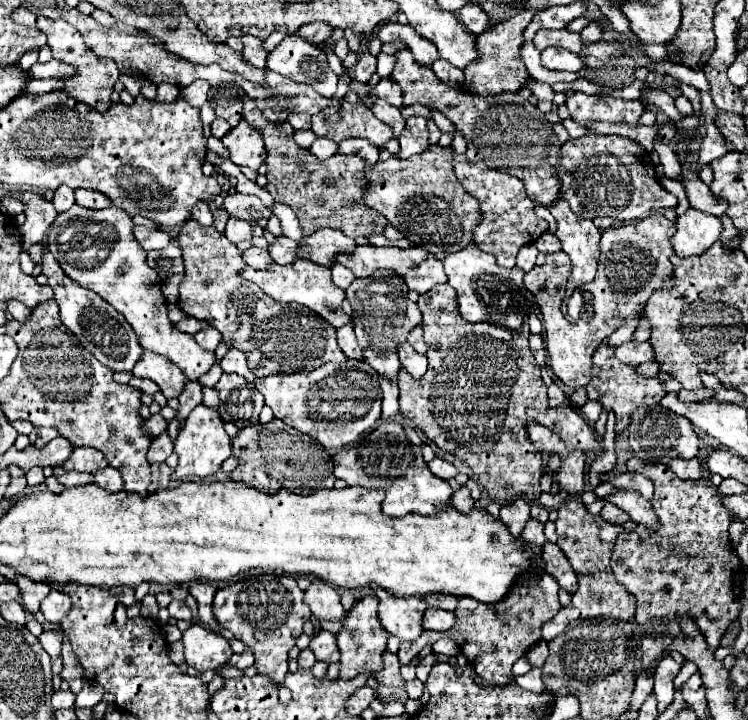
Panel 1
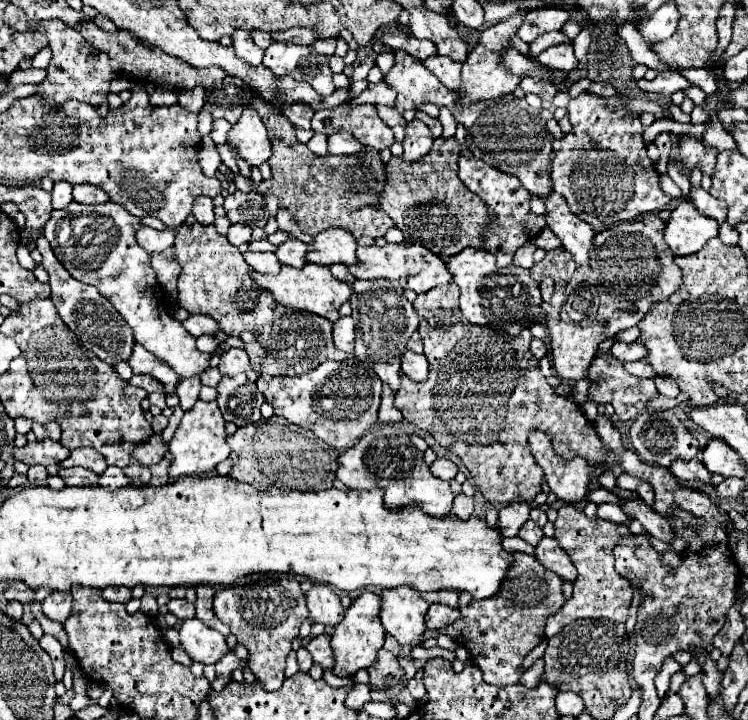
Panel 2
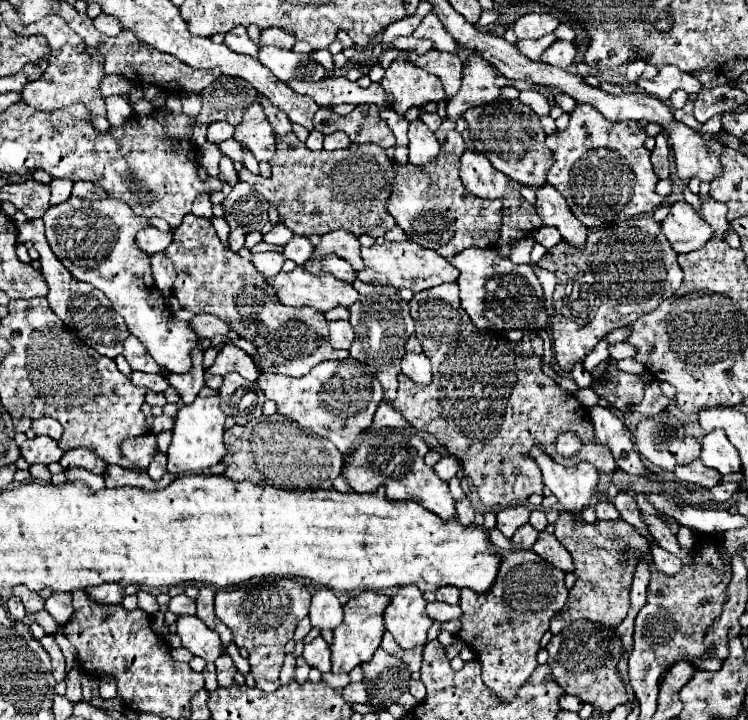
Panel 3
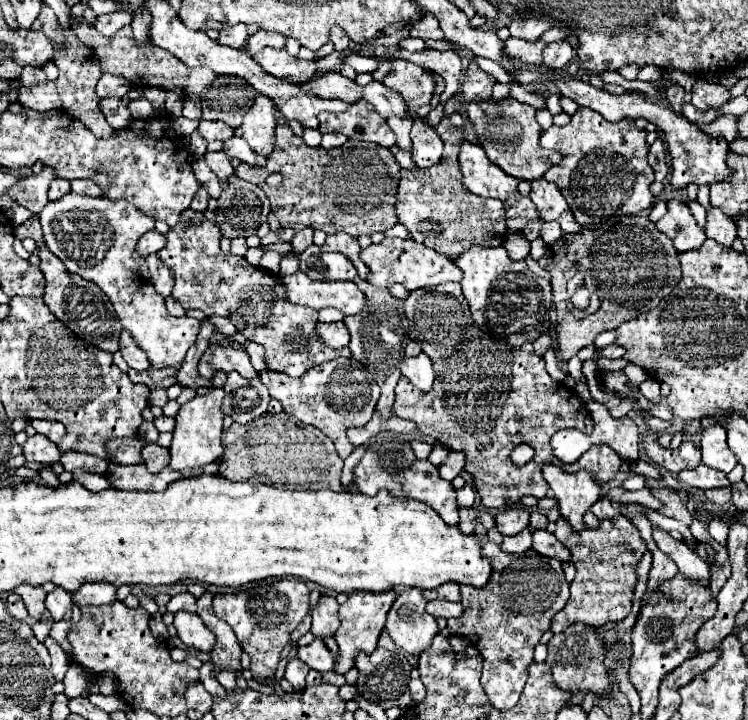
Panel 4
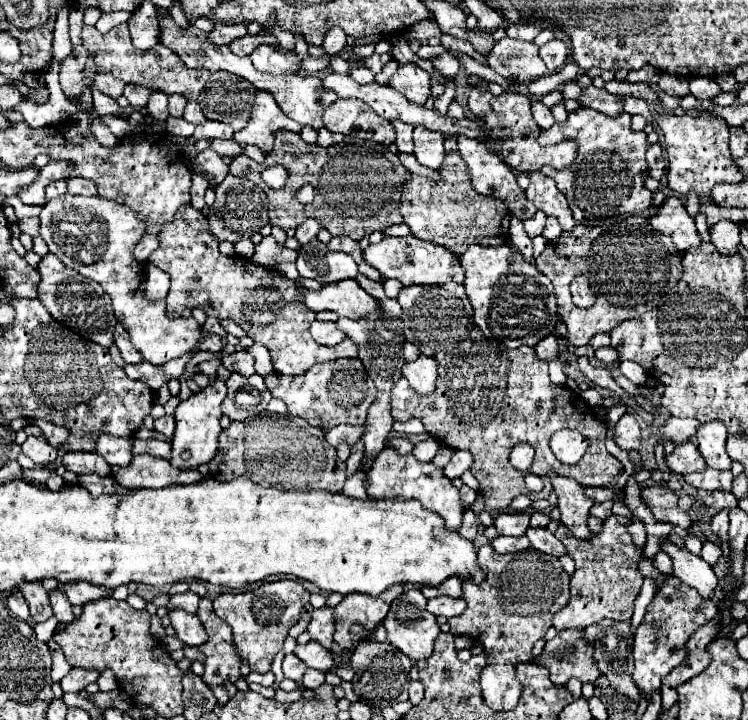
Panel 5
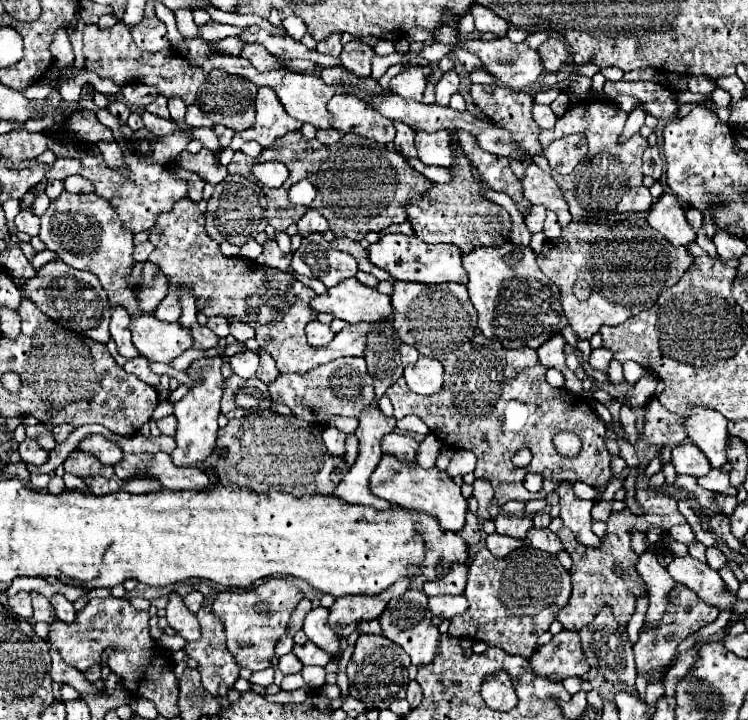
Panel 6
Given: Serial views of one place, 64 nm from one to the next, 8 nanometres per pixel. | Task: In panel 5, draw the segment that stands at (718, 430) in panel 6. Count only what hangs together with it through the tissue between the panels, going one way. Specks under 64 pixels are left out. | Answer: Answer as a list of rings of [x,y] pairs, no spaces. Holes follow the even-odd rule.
[[[706,422],[698,428],[696,440],[698,450],[704,454],[704,460],[714,470],[730,470],[732,458],[726,452],[728,430],[722,422]]]

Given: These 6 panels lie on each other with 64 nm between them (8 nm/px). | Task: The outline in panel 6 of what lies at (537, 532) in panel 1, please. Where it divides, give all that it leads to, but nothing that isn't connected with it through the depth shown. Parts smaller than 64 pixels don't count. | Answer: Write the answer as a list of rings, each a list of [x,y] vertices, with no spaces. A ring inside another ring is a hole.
[[[490,534],[486,538],[486,548],[496,556],[496,558],[504,558],[508,556],[512,550],[524,546],[524,540],[512,540],[508,536],[502,536],[502,534]]]

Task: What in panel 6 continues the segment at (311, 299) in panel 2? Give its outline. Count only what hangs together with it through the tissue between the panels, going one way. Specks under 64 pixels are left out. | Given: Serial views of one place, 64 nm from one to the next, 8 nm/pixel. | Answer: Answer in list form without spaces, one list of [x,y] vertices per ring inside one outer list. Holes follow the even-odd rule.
[[[348,278],[328,288],[326,294],[312,298],[312,308],[342,318],[348,324],[380,322],[390,314],[390,298],[366,288],[356,278]]]

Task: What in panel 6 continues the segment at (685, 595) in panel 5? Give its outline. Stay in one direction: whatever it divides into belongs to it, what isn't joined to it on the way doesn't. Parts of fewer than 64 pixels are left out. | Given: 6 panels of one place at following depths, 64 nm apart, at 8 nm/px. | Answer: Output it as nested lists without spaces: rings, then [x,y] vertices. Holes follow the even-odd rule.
[[[674,584],[674,588],[670,590],[668,596],[668,606],[666,612],[660,620],[658,626],[648,626],[644,624],[640,630],[640,638],[634,644],[634,656],[636,656],[636,672],[638,674],[650,674],[648,682],[656,682],[662,678],[662,674],[668,670],[668,666],[672,664],[672,660],[678,654],[678,644],[682,640],[686,640],[690,634],[694,634],[696,630],[712,624],[718,616],[718,608],[712,608],[710,604],[704,604],[696,592],[692,592],[690,588],[684,588],[684,584]]]

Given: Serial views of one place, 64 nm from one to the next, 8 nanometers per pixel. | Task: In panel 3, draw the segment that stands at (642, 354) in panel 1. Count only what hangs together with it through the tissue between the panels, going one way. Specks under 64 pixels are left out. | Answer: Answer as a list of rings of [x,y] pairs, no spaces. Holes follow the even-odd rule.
[[[616,342],[614,344],[610,344],[608,351],[610,358],[616,361],[620,361],[626,358],[633,358],[636,356],[636,348],[628,346],[626,342]]]

